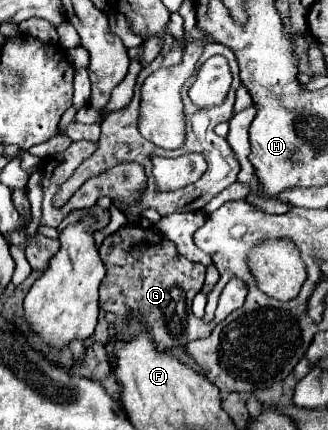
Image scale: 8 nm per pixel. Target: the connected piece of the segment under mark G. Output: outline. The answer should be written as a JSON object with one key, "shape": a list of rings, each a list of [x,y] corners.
{"shape":[[[126,223],[116,233],[108,235],[104,239],[104,243],[100,247],[100,255],[102,255],[104,265],[108,269],[106,279],[100,285],[100,307],[104,311],[112,311],[116,315],[140,311],[142,321],[150,325],[150,333],[152,333],[154,343],[158,343],[158,349],[162,349],[162,351],[182,347],[194,339],[210,335],[210,329],[214,327],[214,323],[204,323],[202,319],[194,317],[194,313],[190,309],[194,295],[202,289],[206,267],[182,257],[178,253],[176,245],[168,237],[164,237],[156,227],[142,227],[142,225]]]}

